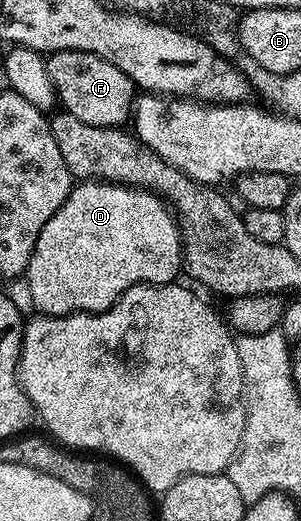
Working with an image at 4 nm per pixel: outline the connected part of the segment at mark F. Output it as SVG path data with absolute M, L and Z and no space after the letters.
M70 49L57 51L47 57L49 79L53 79L53 87L57 101L69 115L77 115L81 123L89 123L89 127L113 129L128 124L133 113L137 96L137 87L113 63L101 59L92 53Z

